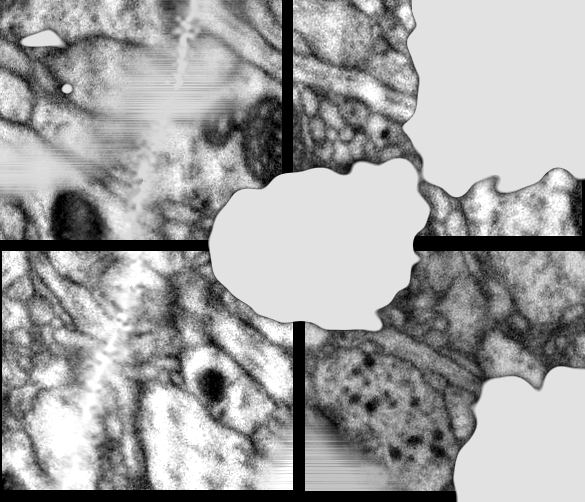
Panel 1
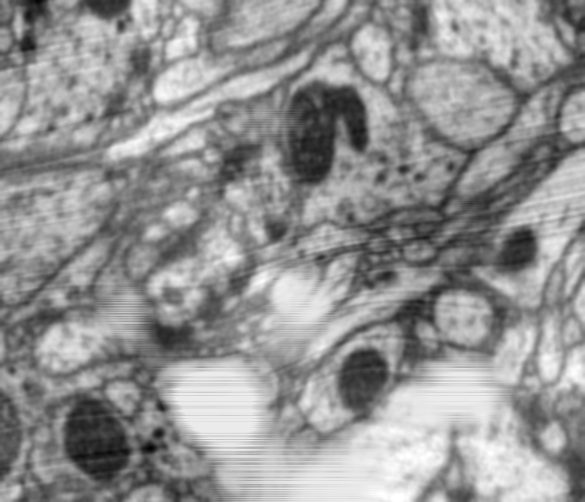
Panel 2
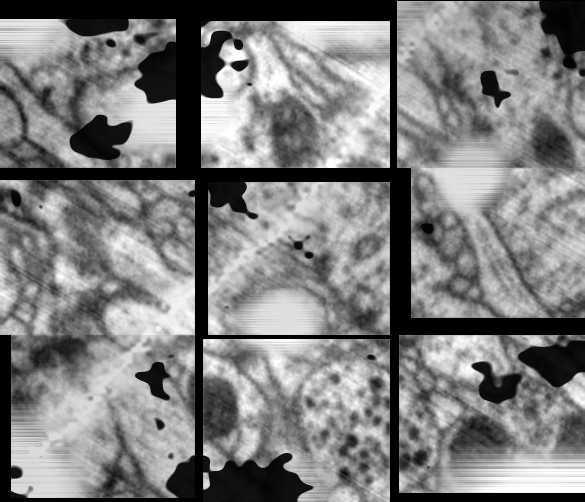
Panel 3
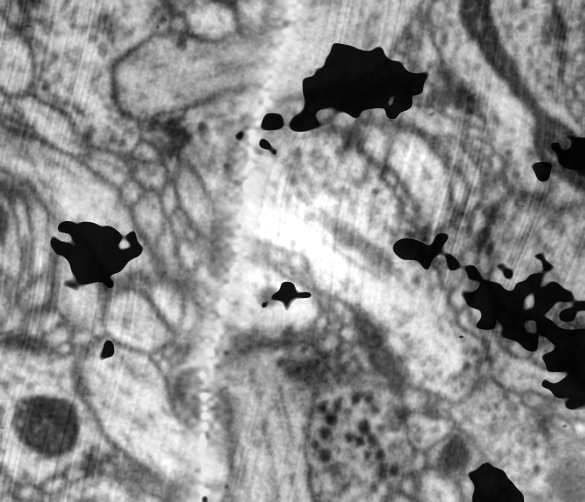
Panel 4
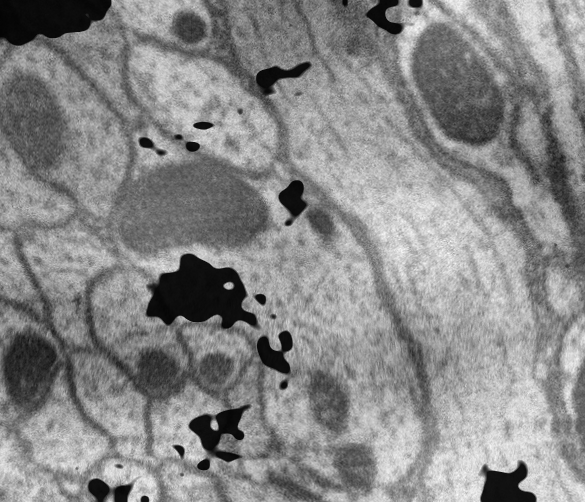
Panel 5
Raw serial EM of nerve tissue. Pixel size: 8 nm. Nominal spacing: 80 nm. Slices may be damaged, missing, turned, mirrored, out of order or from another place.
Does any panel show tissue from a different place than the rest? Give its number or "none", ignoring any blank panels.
5

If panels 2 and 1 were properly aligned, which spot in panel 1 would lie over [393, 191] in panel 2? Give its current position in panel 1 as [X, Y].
[176, 177]

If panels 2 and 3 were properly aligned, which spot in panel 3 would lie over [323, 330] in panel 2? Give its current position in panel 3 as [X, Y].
[256, 357]

